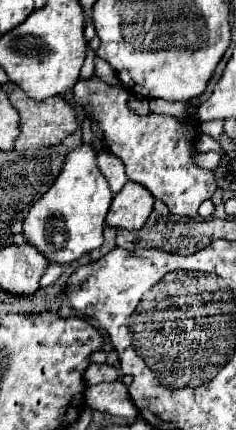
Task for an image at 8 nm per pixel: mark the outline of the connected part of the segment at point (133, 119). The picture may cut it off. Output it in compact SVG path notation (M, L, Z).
M98 77L88 81L78 81L72 89L72 97L78 107L86 115L92 115L92 121L102 129L104 147L116 155L124 167L126 177L134 183L144 185L156 199L164 201L174 215L196 217L198 207L202 201L210 199L212 193L218 189L214 171L202 169L194 165L194 141L200 133L196 133L198 123L180 123L174 117L150 113L146 117L136 115L128 107L128 91L122 85L110 87Z

